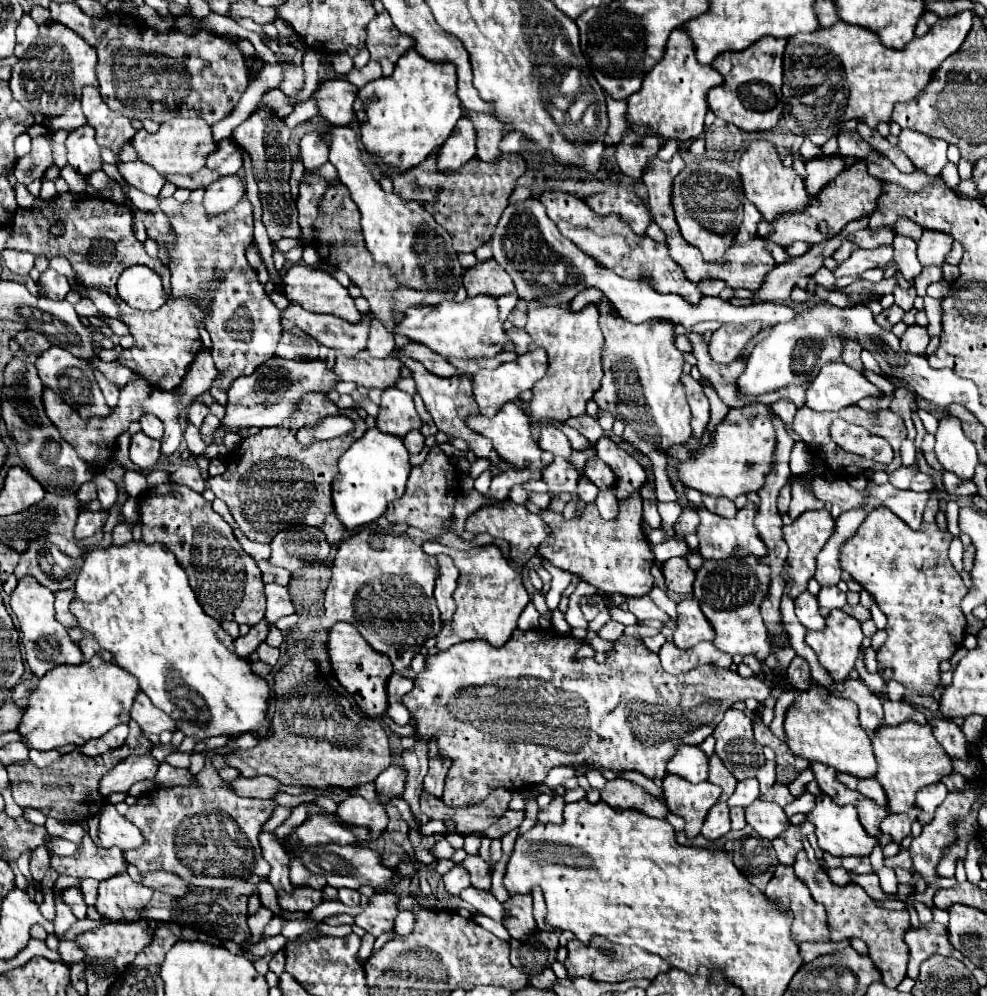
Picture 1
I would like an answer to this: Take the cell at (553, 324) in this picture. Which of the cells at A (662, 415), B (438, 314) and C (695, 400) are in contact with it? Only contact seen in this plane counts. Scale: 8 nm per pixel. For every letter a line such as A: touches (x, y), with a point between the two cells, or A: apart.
A: touches (601, 349)
B: apart
C: apart

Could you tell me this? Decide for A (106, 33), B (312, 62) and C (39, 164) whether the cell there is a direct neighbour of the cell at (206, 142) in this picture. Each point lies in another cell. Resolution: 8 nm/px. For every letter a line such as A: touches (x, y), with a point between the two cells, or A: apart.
A: touches (199, 117)
B: apart
C: apart

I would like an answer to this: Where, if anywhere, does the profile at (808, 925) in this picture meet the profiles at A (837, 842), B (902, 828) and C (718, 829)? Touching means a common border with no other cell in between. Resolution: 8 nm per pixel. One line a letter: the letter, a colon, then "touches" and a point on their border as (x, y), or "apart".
A: apart
B: apart
C: apart

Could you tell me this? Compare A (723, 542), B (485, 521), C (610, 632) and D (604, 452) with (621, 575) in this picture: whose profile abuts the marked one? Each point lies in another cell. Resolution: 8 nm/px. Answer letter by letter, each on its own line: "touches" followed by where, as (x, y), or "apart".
A: apart
B: touches (546, 537)
C: apart
D: touches (628, 495)

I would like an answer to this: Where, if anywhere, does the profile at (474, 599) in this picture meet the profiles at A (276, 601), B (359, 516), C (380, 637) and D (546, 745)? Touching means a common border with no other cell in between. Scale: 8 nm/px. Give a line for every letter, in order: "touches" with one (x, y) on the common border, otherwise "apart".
A: apart
B: apart
C: touches (426, 552)
D: touches (481, 639)

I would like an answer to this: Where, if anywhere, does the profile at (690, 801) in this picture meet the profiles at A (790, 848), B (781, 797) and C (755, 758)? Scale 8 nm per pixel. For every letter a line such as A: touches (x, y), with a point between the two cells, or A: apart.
A: apart
B: apart
C: apart

